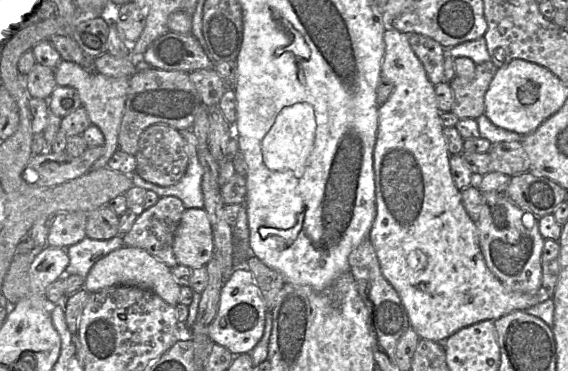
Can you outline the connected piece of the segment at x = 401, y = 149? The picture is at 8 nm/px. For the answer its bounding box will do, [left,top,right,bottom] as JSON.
[369,27,548,343]

